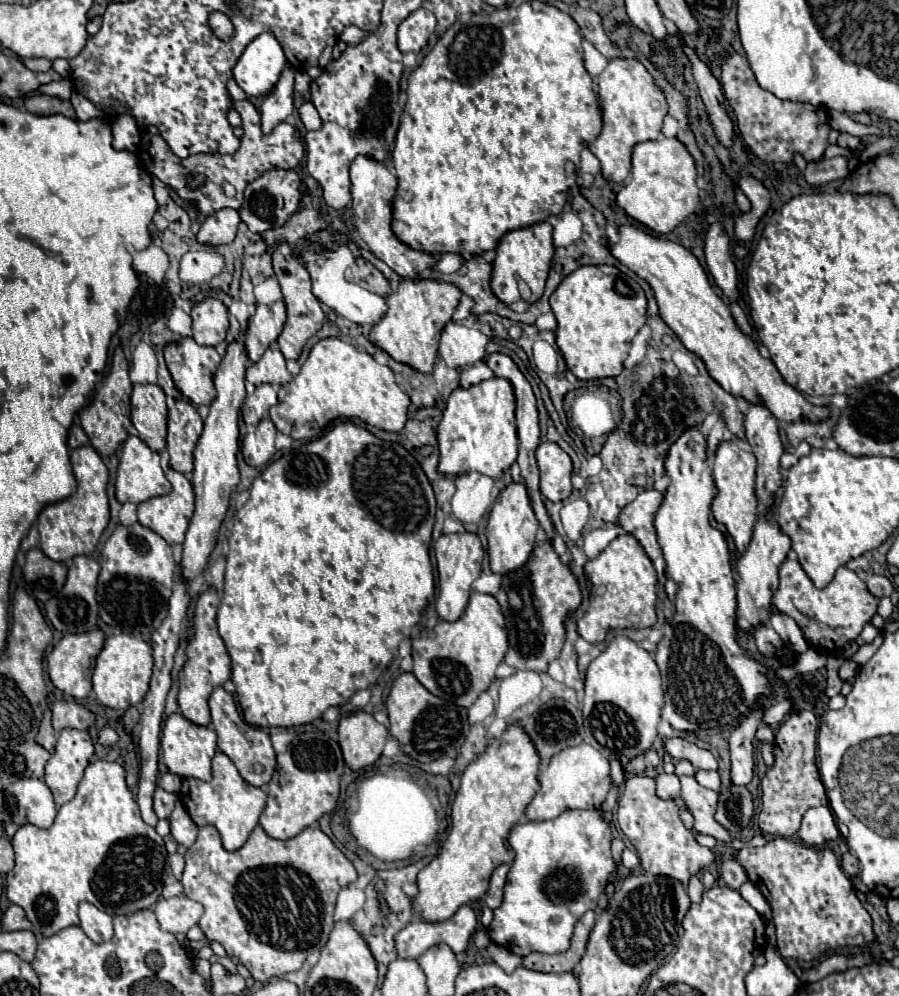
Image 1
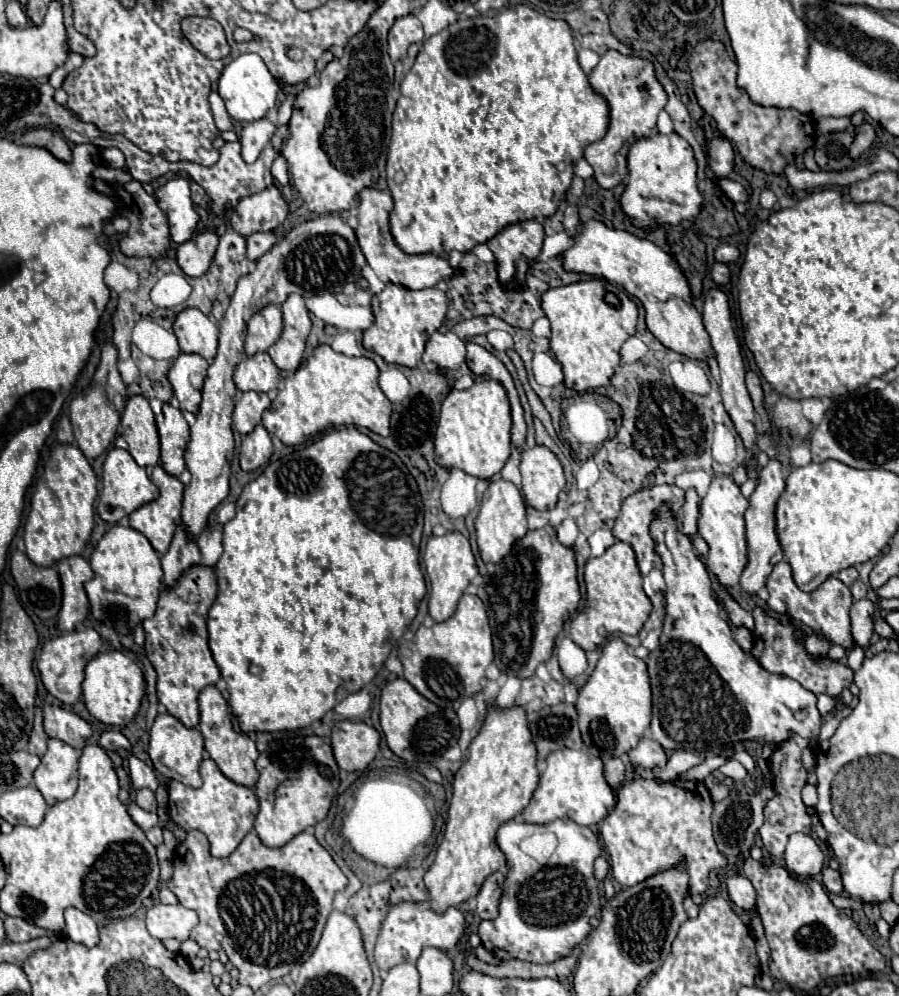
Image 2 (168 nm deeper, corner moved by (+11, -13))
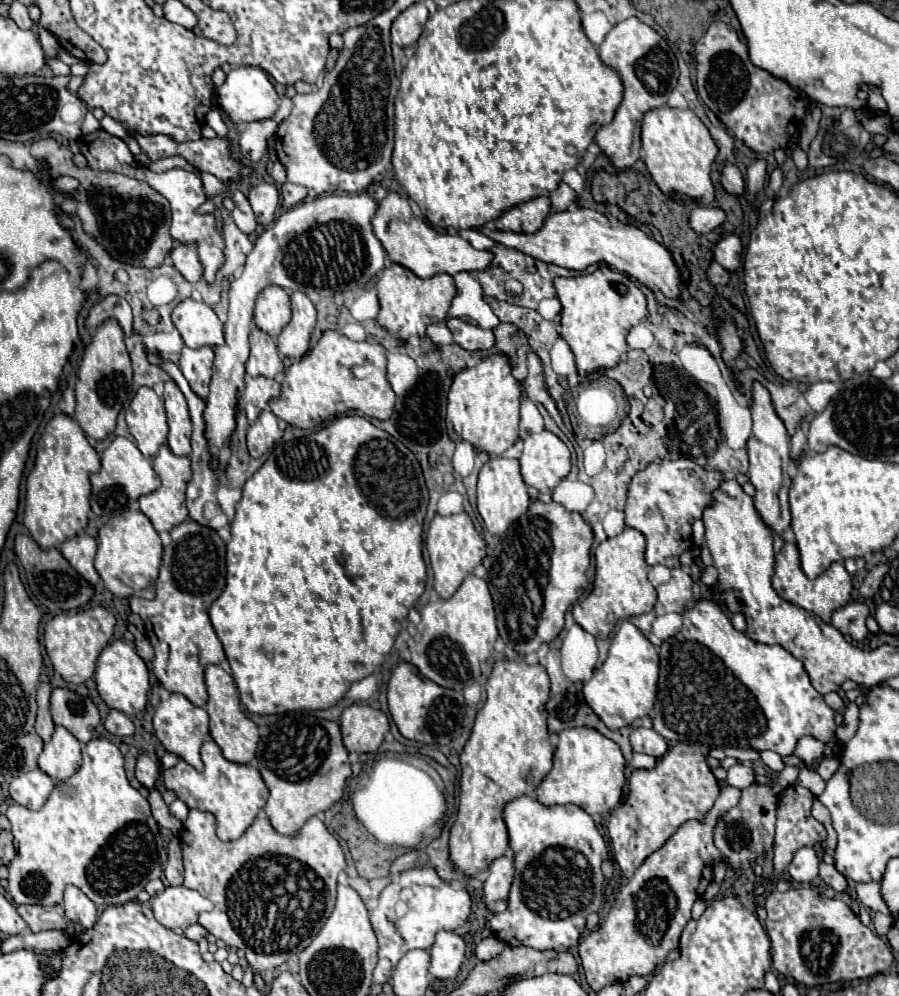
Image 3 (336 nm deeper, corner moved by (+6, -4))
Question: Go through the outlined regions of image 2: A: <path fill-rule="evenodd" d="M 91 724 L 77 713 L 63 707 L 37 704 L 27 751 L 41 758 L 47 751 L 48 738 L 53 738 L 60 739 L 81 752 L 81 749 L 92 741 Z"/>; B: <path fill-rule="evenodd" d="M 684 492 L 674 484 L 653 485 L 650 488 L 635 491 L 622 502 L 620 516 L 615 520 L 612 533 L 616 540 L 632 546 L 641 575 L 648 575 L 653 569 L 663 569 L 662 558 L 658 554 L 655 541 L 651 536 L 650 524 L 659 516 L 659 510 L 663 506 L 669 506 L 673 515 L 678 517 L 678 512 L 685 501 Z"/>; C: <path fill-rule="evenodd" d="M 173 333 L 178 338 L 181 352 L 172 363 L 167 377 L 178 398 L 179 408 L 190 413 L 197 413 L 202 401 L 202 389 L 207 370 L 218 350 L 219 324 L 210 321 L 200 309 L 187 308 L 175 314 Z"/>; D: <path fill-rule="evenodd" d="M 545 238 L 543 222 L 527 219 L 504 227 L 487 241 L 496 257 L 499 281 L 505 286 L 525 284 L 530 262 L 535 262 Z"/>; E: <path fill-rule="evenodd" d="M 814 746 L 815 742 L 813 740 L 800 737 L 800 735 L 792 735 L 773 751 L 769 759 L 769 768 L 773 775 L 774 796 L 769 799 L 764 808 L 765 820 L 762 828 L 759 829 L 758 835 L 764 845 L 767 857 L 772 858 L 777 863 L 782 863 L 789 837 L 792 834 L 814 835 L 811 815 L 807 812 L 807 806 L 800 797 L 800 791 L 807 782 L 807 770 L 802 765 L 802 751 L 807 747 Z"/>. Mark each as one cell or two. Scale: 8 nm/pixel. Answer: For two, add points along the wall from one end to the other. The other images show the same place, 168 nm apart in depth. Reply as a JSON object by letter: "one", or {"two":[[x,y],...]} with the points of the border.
{"A":{"two":[[42,705],[42,727],[49,737]]},"B":"one","C":{"two":[[181,352],[199,354],[209,363]]},"D":"one","E":"one"}

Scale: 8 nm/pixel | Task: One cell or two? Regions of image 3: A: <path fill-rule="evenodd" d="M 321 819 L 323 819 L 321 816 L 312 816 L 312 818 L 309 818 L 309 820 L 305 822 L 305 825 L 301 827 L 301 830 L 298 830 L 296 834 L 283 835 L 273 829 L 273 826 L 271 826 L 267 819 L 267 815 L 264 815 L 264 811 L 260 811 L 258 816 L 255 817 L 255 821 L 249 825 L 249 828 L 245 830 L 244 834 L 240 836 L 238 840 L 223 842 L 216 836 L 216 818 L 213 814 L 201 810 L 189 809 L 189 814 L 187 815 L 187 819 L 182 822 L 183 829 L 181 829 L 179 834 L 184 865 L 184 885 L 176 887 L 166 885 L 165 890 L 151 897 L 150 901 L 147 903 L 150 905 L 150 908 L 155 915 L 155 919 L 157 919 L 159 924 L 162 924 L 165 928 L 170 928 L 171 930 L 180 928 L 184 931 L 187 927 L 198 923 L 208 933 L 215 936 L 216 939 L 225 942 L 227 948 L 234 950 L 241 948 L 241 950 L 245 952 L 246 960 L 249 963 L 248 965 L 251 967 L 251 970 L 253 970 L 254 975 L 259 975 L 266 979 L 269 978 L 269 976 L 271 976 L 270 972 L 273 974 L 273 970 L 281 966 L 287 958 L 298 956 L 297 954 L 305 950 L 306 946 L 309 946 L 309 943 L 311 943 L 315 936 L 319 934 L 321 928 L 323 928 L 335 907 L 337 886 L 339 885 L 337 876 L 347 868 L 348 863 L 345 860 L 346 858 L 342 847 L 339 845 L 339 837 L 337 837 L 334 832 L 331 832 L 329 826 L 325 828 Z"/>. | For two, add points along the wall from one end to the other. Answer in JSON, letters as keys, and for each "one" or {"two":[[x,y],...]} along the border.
{"A":{"two":[[183,885],[195,889],[213,905],[211,909],[203,912],[197,918],[198,922]]}}

